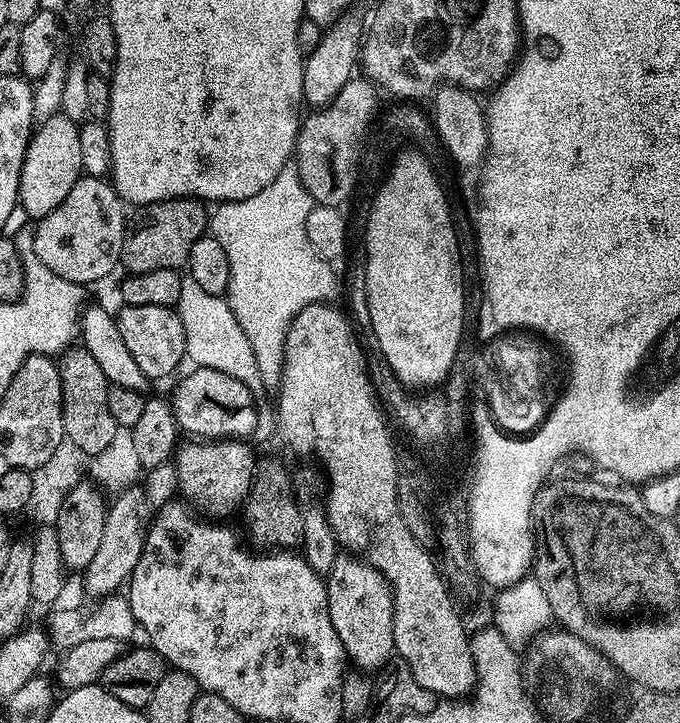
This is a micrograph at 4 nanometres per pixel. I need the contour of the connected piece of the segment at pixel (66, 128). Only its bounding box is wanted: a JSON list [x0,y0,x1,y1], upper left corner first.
[19,114,84,222]

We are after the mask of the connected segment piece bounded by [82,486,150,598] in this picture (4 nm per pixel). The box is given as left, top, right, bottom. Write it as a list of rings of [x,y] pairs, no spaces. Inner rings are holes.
[[[140,486],[129,487],[124,491],[117,491],[114,498],[116,501],[113,499],[108,506],[106,526],[102,526],[102,542],[98,545],[98,554],[90,558],[90,566],[82,572],[84,588],[92,598],[115,593],[127,581],[134,566],[138,566],[138,558],[142,558],[148,533],[150,505],[145,489]]]

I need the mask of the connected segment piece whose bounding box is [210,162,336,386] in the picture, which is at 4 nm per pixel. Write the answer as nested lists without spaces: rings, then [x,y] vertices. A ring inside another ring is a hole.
[[[289,162],[278,170],[278,178],[274,178],[266,190],[258,190],[258,194],[253,194],[251,198],[217,203],[216,212],[214,208],[210,216],[210,235],[220,243],[222,250],[226,250],[226,259],[230,262],[227,302],[253,346],[258,370],[268,386],[280,383],[284,369],[284,343],[292,320],[306,305],[331,301],[336,292],[333,265],[315,253],[307,238],[306,222],[313,207],[313,198],[303,185],[295,163]]]

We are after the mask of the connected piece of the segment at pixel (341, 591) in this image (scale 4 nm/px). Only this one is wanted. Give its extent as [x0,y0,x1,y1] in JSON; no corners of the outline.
[326,554,394,670]

